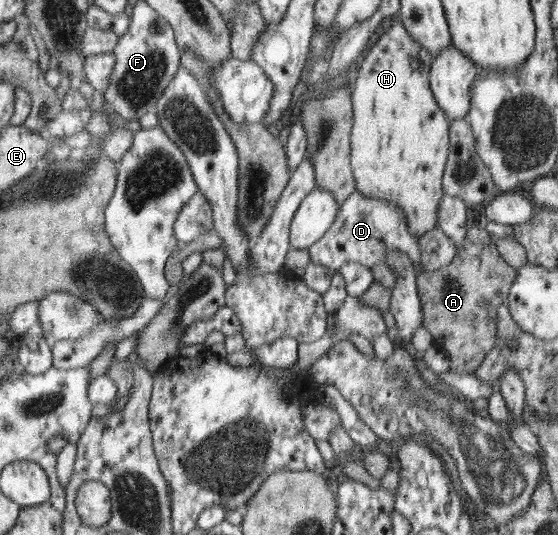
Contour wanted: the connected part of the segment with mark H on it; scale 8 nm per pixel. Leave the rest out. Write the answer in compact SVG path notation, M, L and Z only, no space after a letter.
M395 19L393 25L379 37L377 43L373 45L361 65L359 65L359 75L357 75L357 79L355 79L355 89L352 90L355 125L353 125L352 128L351 162L352 169L356 176L356 191L359 191L364 197L379 198L383 202L394 204L403 209L404 217L407 218L409 231L415 234L419 239L429 231L438 227L437 217L439 217L440 214L441 201L444 200L444 189L441 189L441 177L444 177L444 169L448 163L448 153L451 151L451 124L444 110L441 109L439 103L436 101L432 89L429 89L429 65L431 65L429 51L409 34L409 31L405 29L403 21Z

